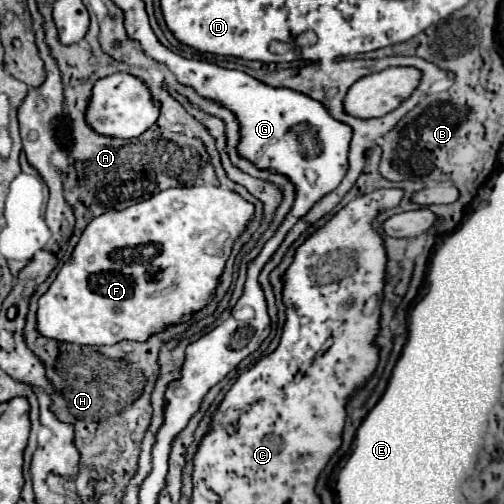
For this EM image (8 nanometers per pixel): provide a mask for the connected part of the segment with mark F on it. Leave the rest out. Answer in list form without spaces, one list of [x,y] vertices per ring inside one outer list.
[[[192,186],[192,188],[168,188],[144,202],[138,202],[136,206],[130,206],[128,210],[110,210],[108,214],[102,214],[100,218],[94,218],[82,232],[80,242],[76,244],[70,260],[60,268],[56,280],[50,284],[48,292],[38,300],[38,330],[46,338],[54,338],[60,342],[72,342],[72,344],[92,344],[92,346],[104,346],[104,344],[118,344],[122,340],[132,340],[132,342],[148,342],[152,334],[164,332],[168,326],[184,324],[192,320],[192,314],[200,312],[206,308],[214,296],[216,288],[220,284],[226,260],[232,254],[234,242],[240,238],[240,234],[246,230],[248,222],[254,218],[254,204],[244,200],[238,192],[224,190],[220,186]]]

